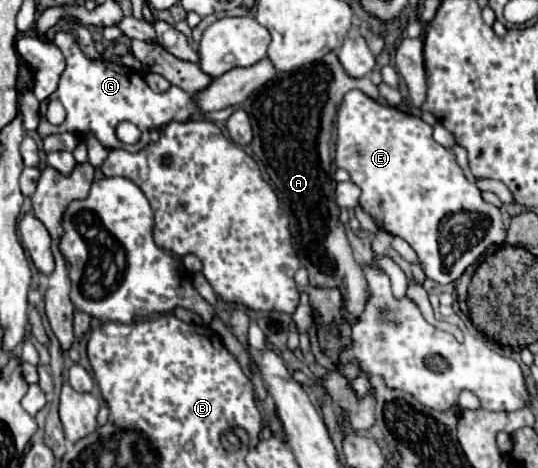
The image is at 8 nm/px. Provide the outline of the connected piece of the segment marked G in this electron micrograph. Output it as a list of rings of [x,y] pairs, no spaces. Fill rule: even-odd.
[[[59,31],[53,37],[53,43],[61,49],[65,55],[67,67],[59,79],[57,91],[51,93],[51,99],[59,99],[67,111],[67,119],[63,125],[55,127],[49,121],[45,121],[45,109],[47,103],[41,103],[41,123],[37,127],[39,137],[47,137],[53,133],[73,133],[73,135],[93,135],[105,149],[125,149],[131,153],[141,151],[149,145],[149,131],[161,125],[167,125],[169,121],[189,121],[191,115],[199,113],[197,103],[193,101],[193,95],[185,93],[179,87],[171,87],[165,93],[155,93],[145,83],[143,75],[129,75],[131,69],[105,61],[105,59],[87,59],[77,43],[77,37],[71,31]],[[121,121],[135,123],[143,137],[135,145],[125,145],[115,137],[115,127]]]

